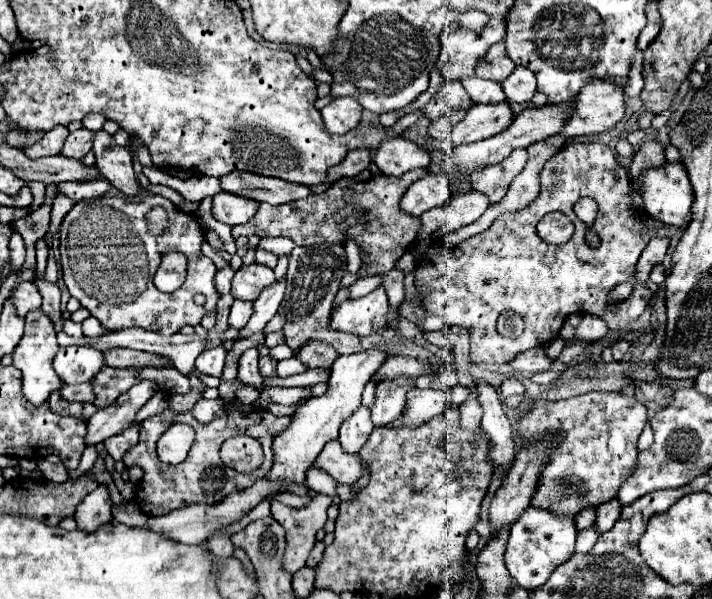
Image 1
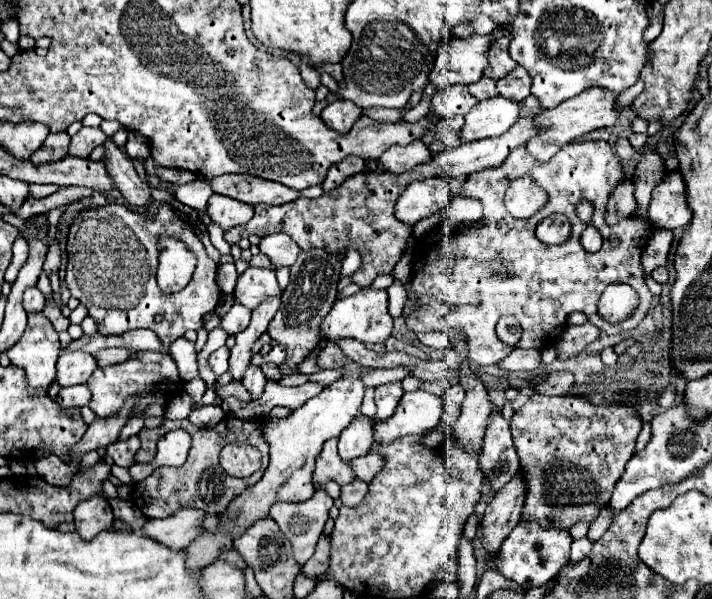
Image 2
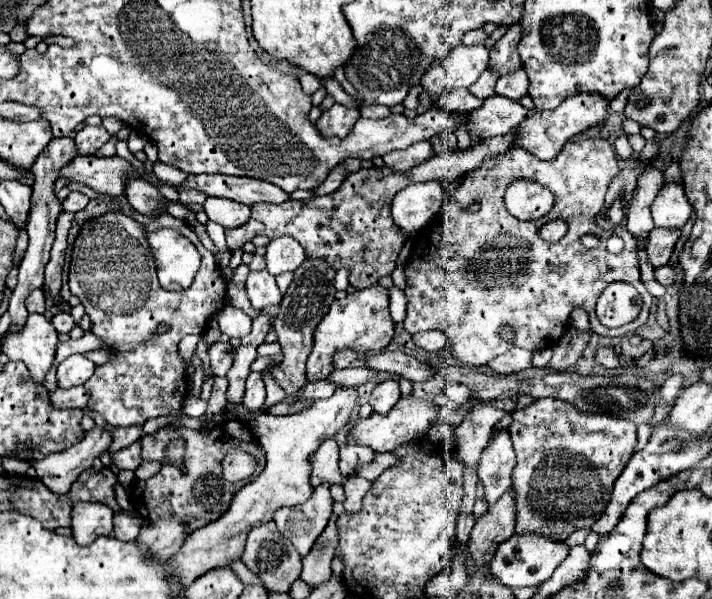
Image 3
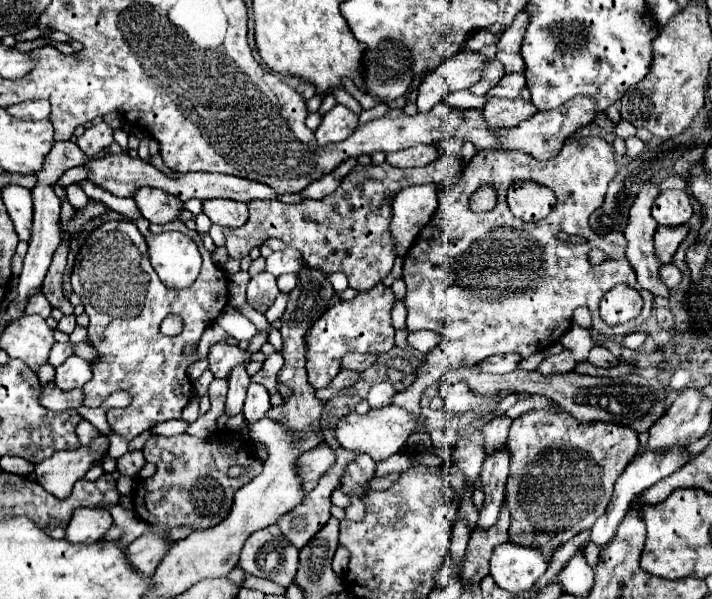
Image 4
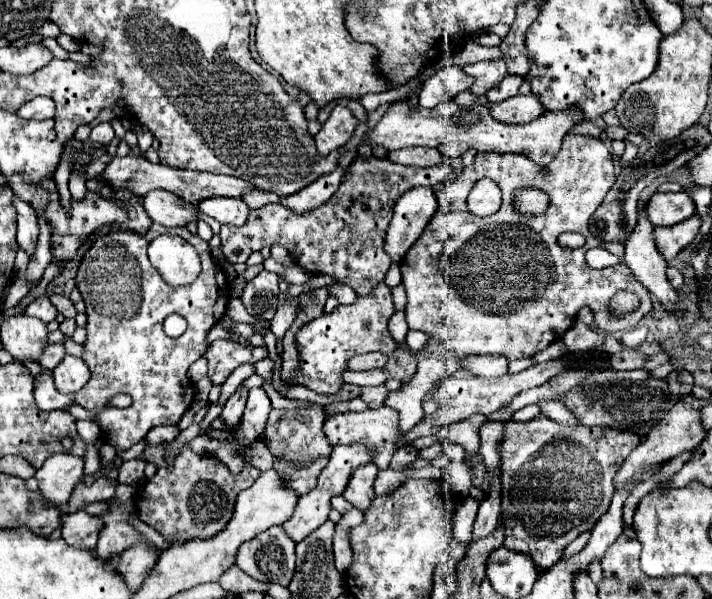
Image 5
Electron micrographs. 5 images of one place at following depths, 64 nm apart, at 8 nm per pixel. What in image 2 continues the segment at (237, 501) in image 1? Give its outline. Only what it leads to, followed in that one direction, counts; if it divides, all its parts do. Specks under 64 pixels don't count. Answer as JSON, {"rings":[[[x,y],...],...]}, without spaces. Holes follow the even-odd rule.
{"rings":[[[182,508],[162,520],[146,520],[142,534],[172,550],[184,550],[198,534],[202,534],[202,520],[206,512],[196,508]]]}

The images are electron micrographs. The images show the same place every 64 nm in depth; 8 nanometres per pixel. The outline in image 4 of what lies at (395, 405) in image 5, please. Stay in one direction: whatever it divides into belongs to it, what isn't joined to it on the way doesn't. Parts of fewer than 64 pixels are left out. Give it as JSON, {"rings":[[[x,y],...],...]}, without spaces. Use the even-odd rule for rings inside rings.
{"rings":[[[570,136],[560,154],[546,162],[536,162],[532,156],[516,150],[480,150],[470,164],[460,174],[458,182],[446,186],[440,190],[440,206],[434,212],[432,220],[422,228],[416,242],[406,254],[402,278],[406,282],[406,310],[408,320],[406,326],[410,332],[414,330],[434,330],[440,334],[440,344],[436,350],[428,352],[418,366],[416,380],[404,390],[396,392],[392,398],[392,404],[412,412],[412,416],[420,416],[420,398],[424,390],[438,382],[444,374],[450,370],[456,370],[460,366],[474,366],[476,362],[502,352],[514,352],[520,358],[528,358],[534,352],[540,352],[540,346],[559,340],[572,324],[572,312],[578,306],[600,306],[602,296],[612,290],[616,284],[628,284],[634,290],[638,290],[644,298],[644,310],[652,308],[654,296],[648,294],[648,290],[642,290],[632,266],[628,264],[624,250],[626,250],[626,238],[622,232],[610,232],[610,234],[596,234],[588,228],[588,218],[594,210],[598,210],[604,202],[606,188],[610,180],[616,176],[616,160],[612,146],[596,136]],[[516,180],[532,180],[536,184],[542,184],[550,188],[556,196],[556,208],[538,222],[524,222],[516,216],[512,216],[508,204],[506,204],[506,192],[512,182]],[[480,184],[492,184],[498,190],[498,204],[492,212],[486,214],[474,214],[468,206],[468,200],[472,192]],[[558,232],[566,234],[580,234],[586,238],[586,244],[566,244],[556,238]],[[600,248],[604,250],[610,260],[606,260],[602,266],[588,264],[588,250]]]}

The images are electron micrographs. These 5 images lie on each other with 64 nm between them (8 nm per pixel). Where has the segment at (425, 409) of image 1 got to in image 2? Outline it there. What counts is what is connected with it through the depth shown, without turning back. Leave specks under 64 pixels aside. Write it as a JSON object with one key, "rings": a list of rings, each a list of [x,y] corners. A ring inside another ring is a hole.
{"rings":[[[414,390],[402,396],[396,412],[388,420],[372,420],[376,444],[388,444],[408,434],[422,434],[438,426],[442,416],[442,398]]]}

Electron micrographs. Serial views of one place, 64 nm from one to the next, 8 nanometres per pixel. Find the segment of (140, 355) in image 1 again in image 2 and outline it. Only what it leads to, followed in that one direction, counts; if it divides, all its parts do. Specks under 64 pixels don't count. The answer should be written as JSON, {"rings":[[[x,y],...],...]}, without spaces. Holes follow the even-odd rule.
{"rings":[[[106,348],[106,350],[98,350],[92,354],[98,362],[98,366],[112,366],[112,364],[120,364],[124,360],[128,360],[128,350],[126,348]]]}

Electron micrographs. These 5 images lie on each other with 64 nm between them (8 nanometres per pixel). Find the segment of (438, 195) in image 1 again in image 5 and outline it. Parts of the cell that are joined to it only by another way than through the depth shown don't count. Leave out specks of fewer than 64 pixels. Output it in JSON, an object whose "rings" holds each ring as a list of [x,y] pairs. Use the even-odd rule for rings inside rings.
{"rings":[[[412,188],[400,196],[394,206],[394,214],[386,232],[384,250],[388,250],[392,262],[400,262],[412,244],[424,232],[428,220],[438,208],[432,188]]]}

